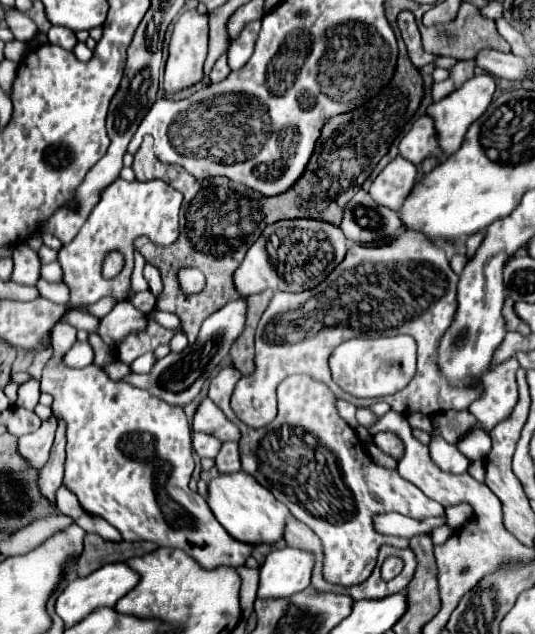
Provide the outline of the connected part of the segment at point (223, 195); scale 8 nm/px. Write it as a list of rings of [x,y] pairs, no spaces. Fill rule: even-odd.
[[[399,42],[397,68],[391,82],[363,106],[353,108],[347,114],[331,116],[323,126],[323,132],[315,144],[313,156],[301,180],[297,180],[297,184],[289,188],[289,192],[271,198],[243,184],[237,184],[225,176],[209,178],[209,182],[197,180],[179,164],[159,162],[153,154],[151,138],[145,136],[133,162],[135,178],[139,182],[157,178],[183,192],[179,238],[171,246],[155,246],[147,236],[135,240],[135,248],[145,256],[147,262],[151,262],[161,272],[163,292],[161,296],[157,296],[155,308],[177,314],[181,320],[181,330],[187,334],[189,342],[195,342],[201,322],[219,308],[223,308],[227,302],[239,298],[231,276],[235,268],[241,264],[249,246],[265,230],[265,226],[277,222],[279,218],[315,218],[339,226],[345,204],[349,204],[349,200],[361,190],[371,170],[387,154],[389,146],[399,136],[401,128],[411,120],[411,116],[419,108],[421,98],[423,98],[421,74],[411,64],[405,44]],[[207,238],[233,238],[233,240],[219,242]],[[181,266],[201,268],[201,272],[207,278],[207,286],[201,292],[201,296],[181,296],[181,290],[177,288],[175,282],[175,274]]]

